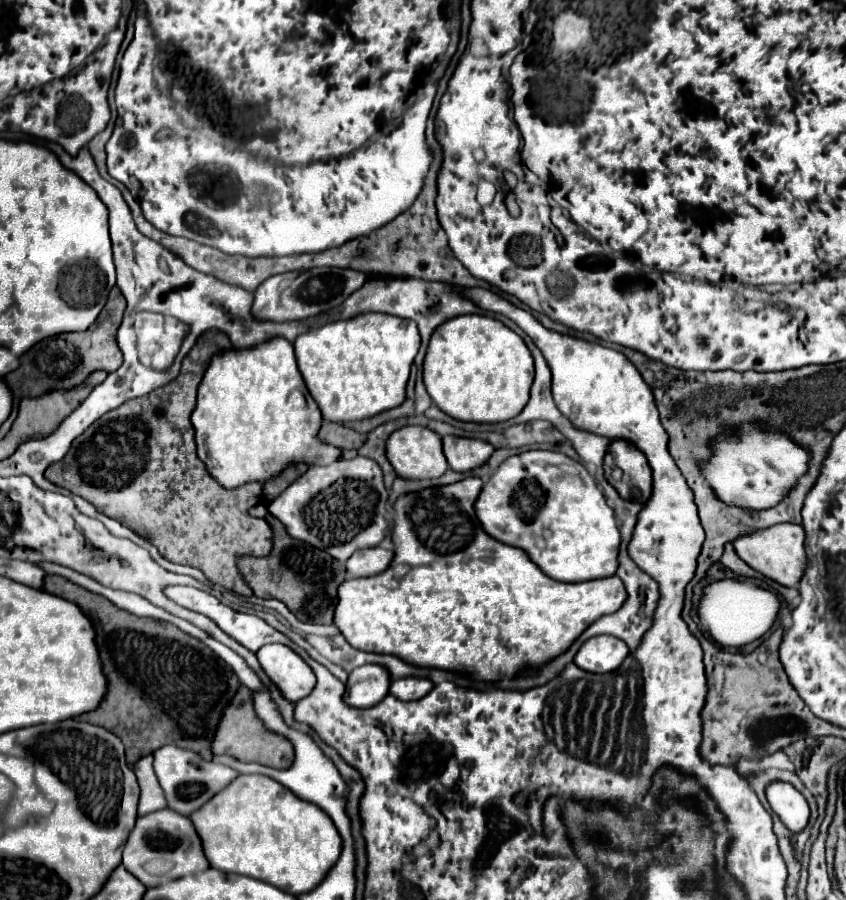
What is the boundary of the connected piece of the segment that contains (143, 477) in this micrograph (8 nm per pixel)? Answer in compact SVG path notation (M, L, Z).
M220 330L204 332L196 340L188 356L182 360L180 374L172 382L146 396L126 400L122 406L106 412L102 418L90 424L72 442L68 454L60 462L54 462L46 468L46 478L56 486L82 496L84 500L94 504L98 512L104 512L106 516L118 520L138 536L144 536L170 562L194 566L202 570L212 584L218 584L242 596L250 596L252 590L248 588L248 584L244 584L244 578L236 568L236 558L242 554L266 556L272 548L270 526L264 520L252 518L248 514L248 508L258 504L262 498L262 482L248 482L230 490L208 476L206 464L196 454L194 428L190 424L190 414L196 404L196 388L202 380L208 360L214 352L228 348L232 348L232 344Z

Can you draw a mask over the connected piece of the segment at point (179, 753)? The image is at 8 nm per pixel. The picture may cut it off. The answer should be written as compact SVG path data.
M164 746L164 748L156 750L154 772L158 776L158 782L164 790L164 794L166 794L168 808L182 812L184 816L190 816L192 812L202 808L212 796L216 796L216 792L226 788L238 776L236 770L232 770L224 764L208 762L200 754L196 754L192 750L182 750L176 746Z

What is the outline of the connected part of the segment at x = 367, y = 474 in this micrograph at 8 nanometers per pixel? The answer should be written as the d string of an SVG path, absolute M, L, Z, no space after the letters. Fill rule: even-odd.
M356 456L328 466L310 466L306 474L270 502L268 510L284 524L292 538L304 540L332 558L346 562L352 552L378 546L384 540L386 500L388 490L380 466L372 458Z

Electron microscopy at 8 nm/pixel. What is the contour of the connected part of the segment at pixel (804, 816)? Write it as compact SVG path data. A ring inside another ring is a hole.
M772 782L766 788L766 798L770 802L770 808L778 818L784 822L784 826L798 834L808 826L810 820L810 808L804 796L786 782Z

